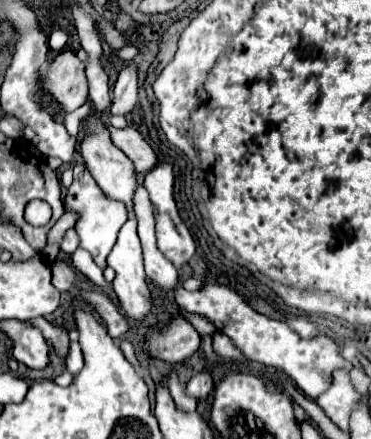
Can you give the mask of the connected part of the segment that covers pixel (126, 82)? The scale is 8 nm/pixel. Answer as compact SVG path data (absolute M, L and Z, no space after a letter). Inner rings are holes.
M128 63L120 69L118 81L114 85L114 101L112 101L112 113L128 115L138 103L138 65Z

